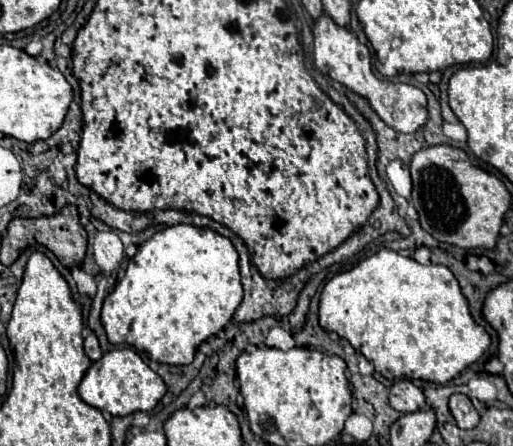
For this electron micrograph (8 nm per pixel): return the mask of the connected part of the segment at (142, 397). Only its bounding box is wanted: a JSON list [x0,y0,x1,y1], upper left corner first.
[78,348,166,416]

